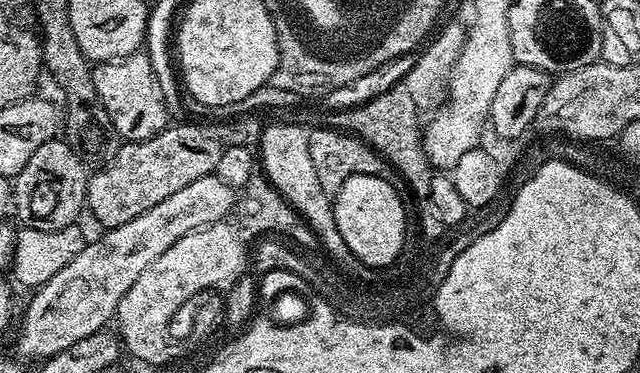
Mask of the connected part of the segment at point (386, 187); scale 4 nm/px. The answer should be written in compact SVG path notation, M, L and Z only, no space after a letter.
M355 174L347 178L343 186L339 186L332 201L335 226L339 226L343 242L347 242L351 254L355 254L359 262L369 268L383 268L399 258L407 217L392 179L384 180L371 174Z

